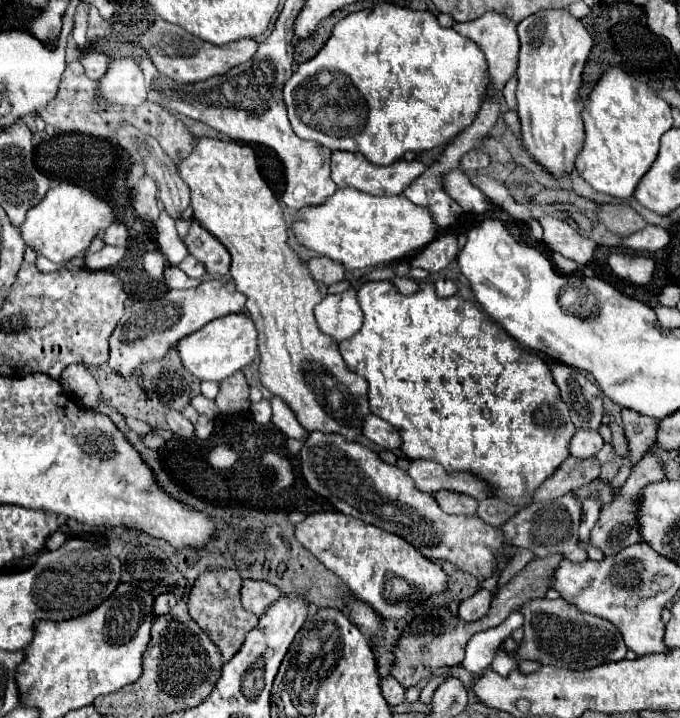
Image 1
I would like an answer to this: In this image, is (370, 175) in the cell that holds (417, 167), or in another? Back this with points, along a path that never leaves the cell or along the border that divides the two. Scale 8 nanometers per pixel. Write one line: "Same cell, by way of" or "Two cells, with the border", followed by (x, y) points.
Same cell, by way of (388, 183), (373, 174)

